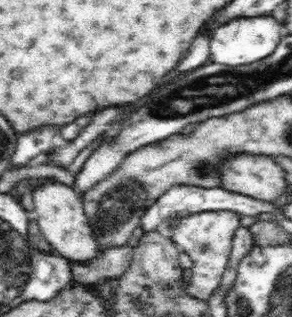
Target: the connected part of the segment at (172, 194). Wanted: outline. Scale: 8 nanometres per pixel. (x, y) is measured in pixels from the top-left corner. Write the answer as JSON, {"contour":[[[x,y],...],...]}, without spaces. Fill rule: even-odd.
{"contour":[[[174,187],[166,191],[158,202],[151,205],[141,218],[138,228],[142,228],[144,233],[161,229],[165,222],[173,215],[180,213],[198,214],[203,211],[233,211],[242,216],[256,216],[262,213],[274,214],[274,202],[256,202],[254,199],[247,198],[246,195],[233,193],[223,188],[206,189],[204,187]]]}

